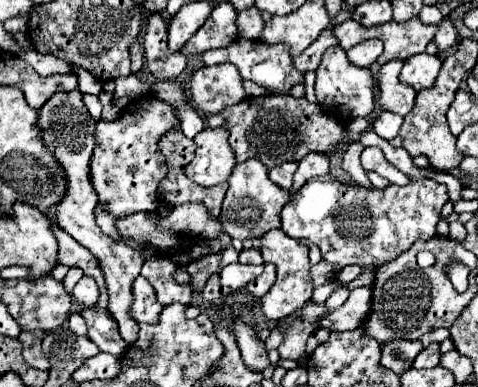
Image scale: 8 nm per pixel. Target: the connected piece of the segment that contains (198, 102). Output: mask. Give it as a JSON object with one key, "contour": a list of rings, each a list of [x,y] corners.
{"contour":[[[232,64],[202,66],[194,70],[186,82],[186,92],[192,108],[204,116],[218,114],[222,108],[246,98],[242,78]]]}

